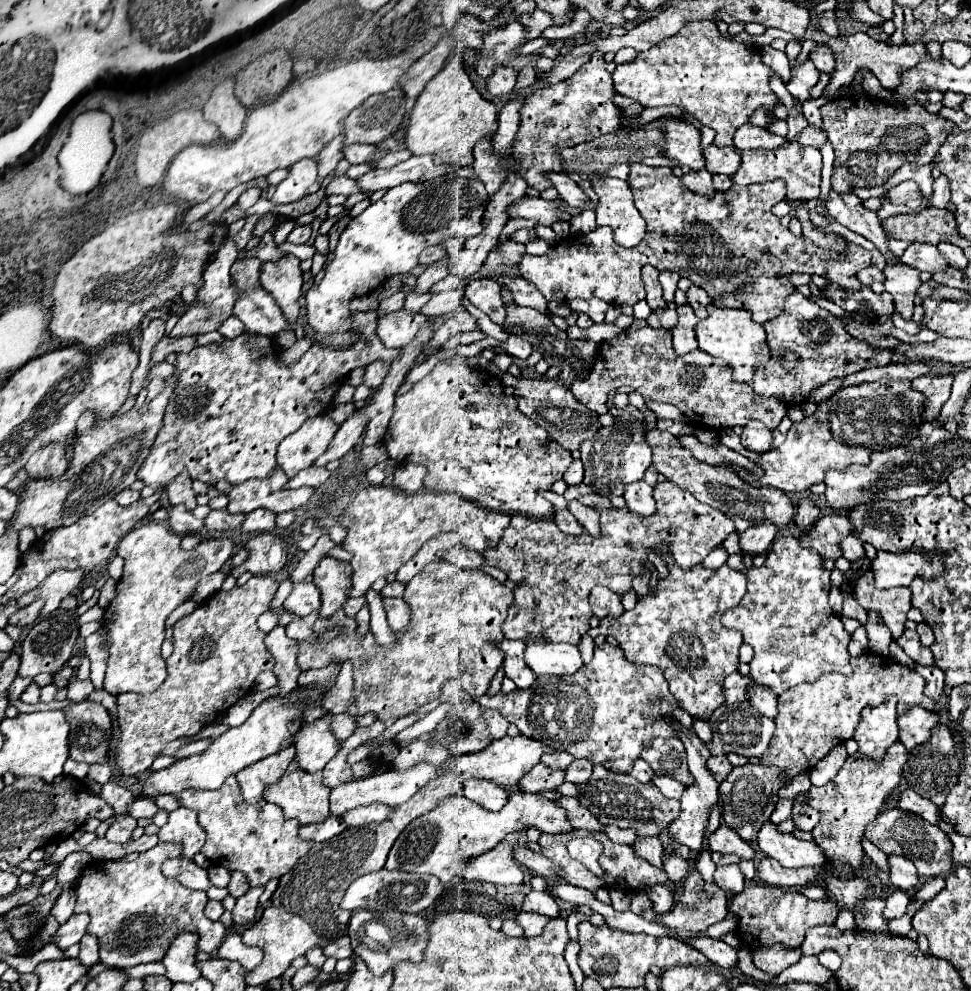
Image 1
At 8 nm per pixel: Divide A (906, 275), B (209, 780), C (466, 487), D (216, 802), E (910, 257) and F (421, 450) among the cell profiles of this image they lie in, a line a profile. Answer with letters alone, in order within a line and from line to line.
A
B
C F
D
E

